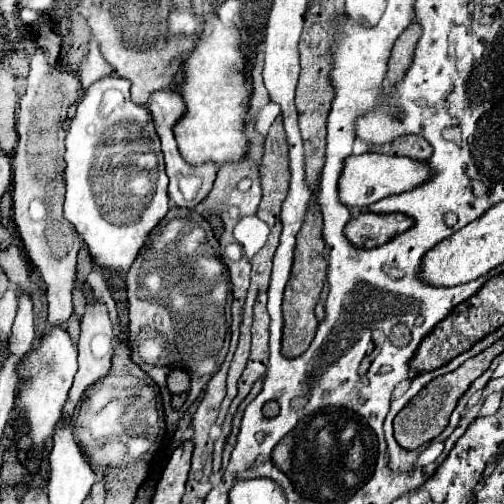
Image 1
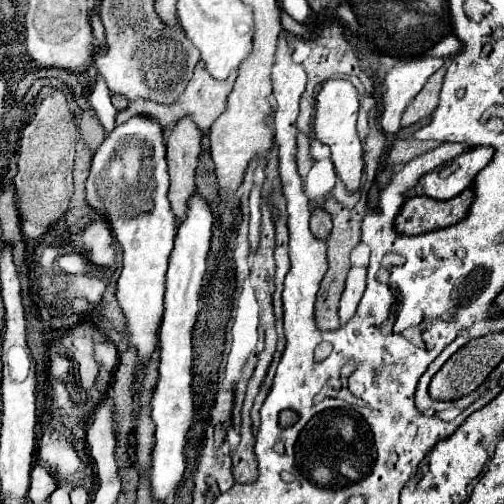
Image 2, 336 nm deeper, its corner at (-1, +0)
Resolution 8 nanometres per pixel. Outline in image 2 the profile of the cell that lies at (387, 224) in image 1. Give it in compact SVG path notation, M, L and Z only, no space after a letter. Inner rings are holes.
M470 187L448 201L436 201L426 195L410 197L396 217L396 231L404 235L418 235L456 225L468 215L472 201L474 189Z

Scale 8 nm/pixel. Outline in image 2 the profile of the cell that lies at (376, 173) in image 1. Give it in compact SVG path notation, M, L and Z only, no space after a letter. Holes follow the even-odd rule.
M474 147L462 153L460 157L452 159L438 171L424 175L420 181L422 191L438 201L446 201L460 195L460 191L470 187L476 175L490 163L492 155L494 155L492 147Z

